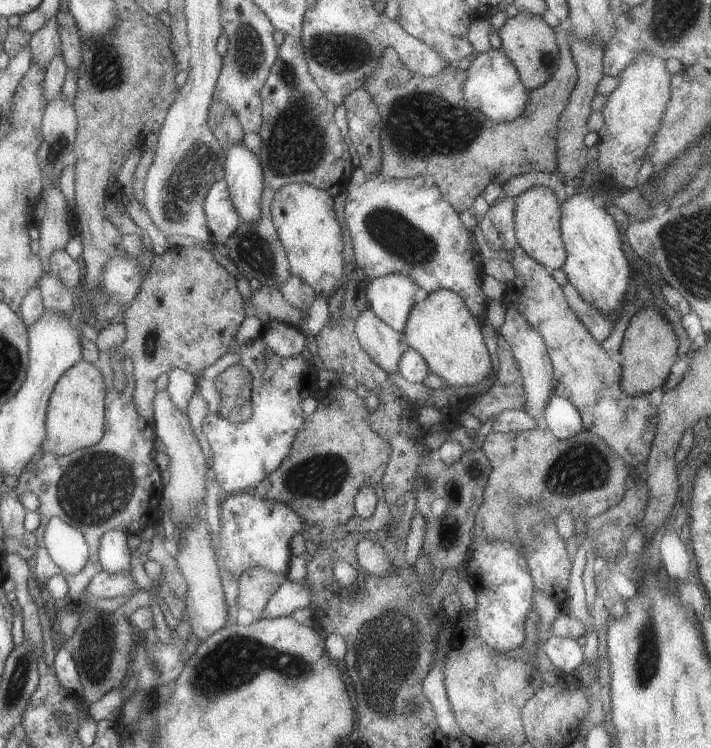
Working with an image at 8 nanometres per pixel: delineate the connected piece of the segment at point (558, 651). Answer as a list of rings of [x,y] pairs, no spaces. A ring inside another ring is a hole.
[[[551,634],[541,648],[552,666],[561,674],[570,674],[581,662],[583,662],[582,647],[575,639],[569,637],[553,636]]]

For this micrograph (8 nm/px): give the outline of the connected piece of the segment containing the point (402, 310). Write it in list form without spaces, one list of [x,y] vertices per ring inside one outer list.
[[[385,274],[370,279],[365,294],[367,308],[383,321],[383,324],[402,332],[419,286],[405,274]]]

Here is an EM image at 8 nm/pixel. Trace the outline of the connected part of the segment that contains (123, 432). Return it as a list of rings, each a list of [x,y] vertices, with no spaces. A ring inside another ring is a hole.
[[[115,320],[97,333],[94,341],[98,348],[96,364],[105,385],[105,426],[103,436],[97,444],[70,452],[67,455],[55,456],[45,452],[33,461],[27,470],[17,476],[17,500],[21,500],[23,492],[35,494],[39,506],[35,510],[40,521],[32,532],[36,536],[37,550],[30,567],[33,579],[44,583],[60,574],[68,586],[67,598],[71,606],[82,606],[85,603],[86,586],[89,580],[102,571],[98,558],[99,537],[108,530],[121,530],[127,534],[138,535],[143,528],[155,527],[156,516],[159,516],[161,494],[161,476],[153,460],[153,443],[156,440],[150,422],[139,416],[132,398],[134,389],[132,360],[125,356],[121,360],[125,374],[125,388],[117,392],[113,388],[113,372],[111,372],[111,350],[115,346],[123,346],[125,328]],[[51,517],[59,517],[76,526],[83,534],[89,548],[89,560],[74,575],[58,570],[51,560],[44,542],[42,531]]]

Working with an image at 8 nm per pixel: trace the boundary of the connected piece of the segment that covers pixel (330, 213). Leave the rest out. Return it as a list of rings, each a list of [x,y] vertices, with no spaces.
[[[291,183],[281,186],[275,191],[269,208],[275,232],[286,250],[286,257],[290,266],[291,275],[298,276],[313,290],[315,296],[327,299],[335,289],[344,284],[341,277],[343,273],[343,227],[339,224],[334,210],[333,193],[319,190],[305,183]]]

